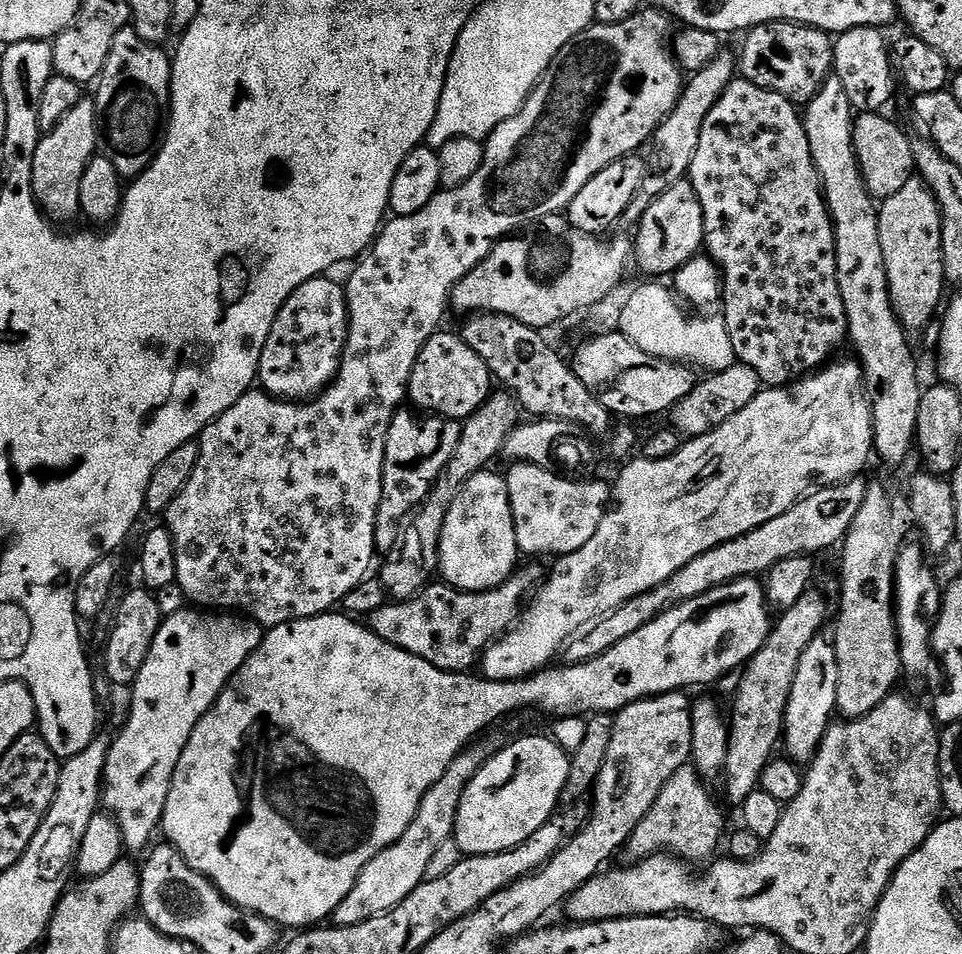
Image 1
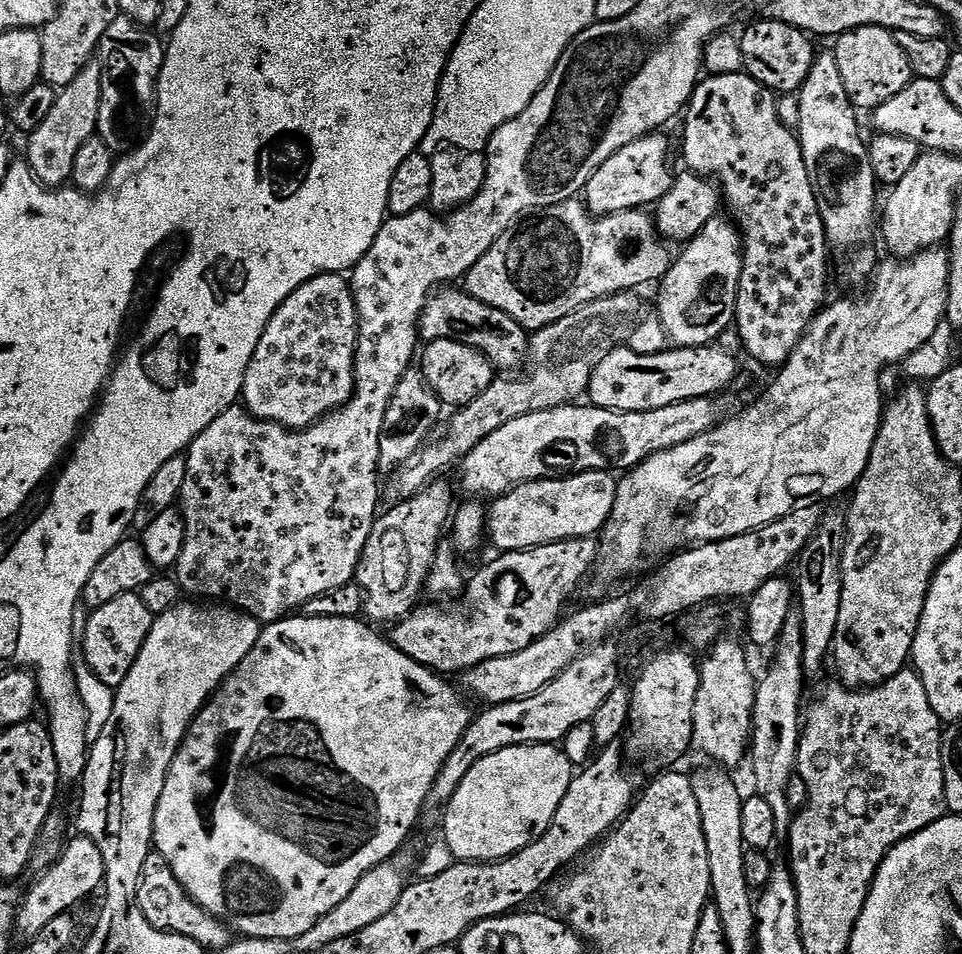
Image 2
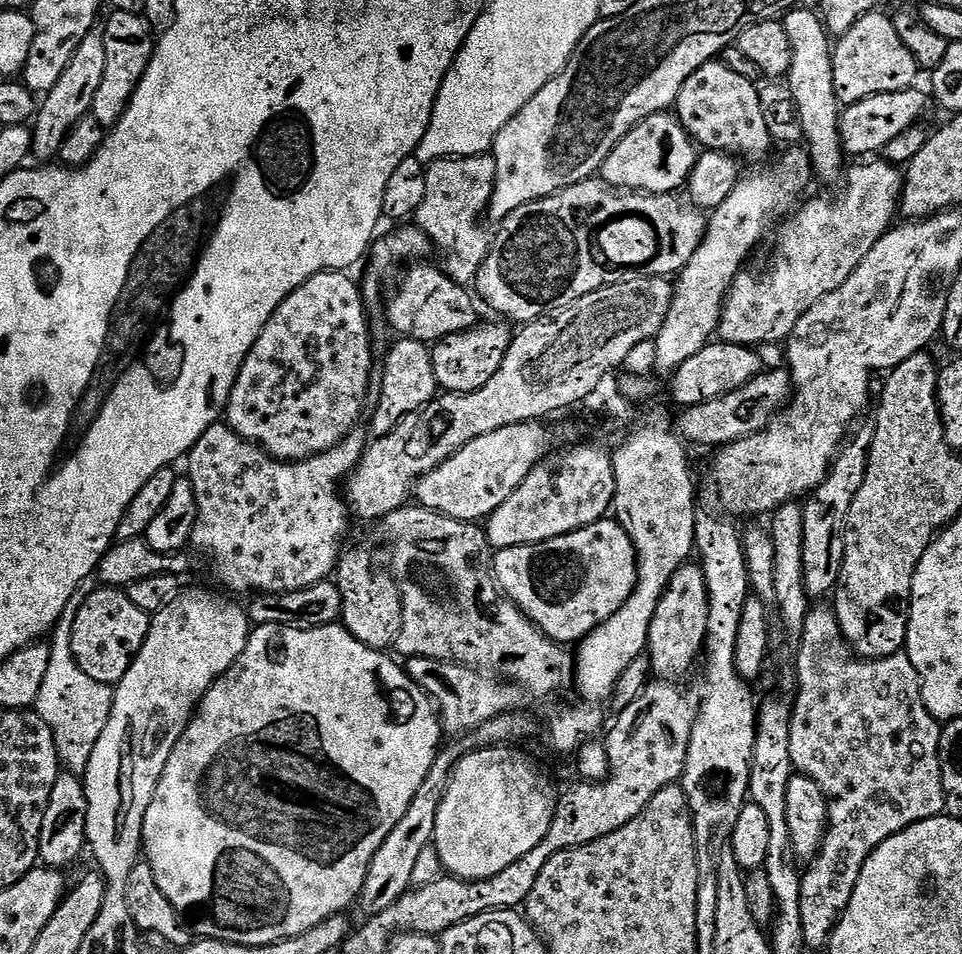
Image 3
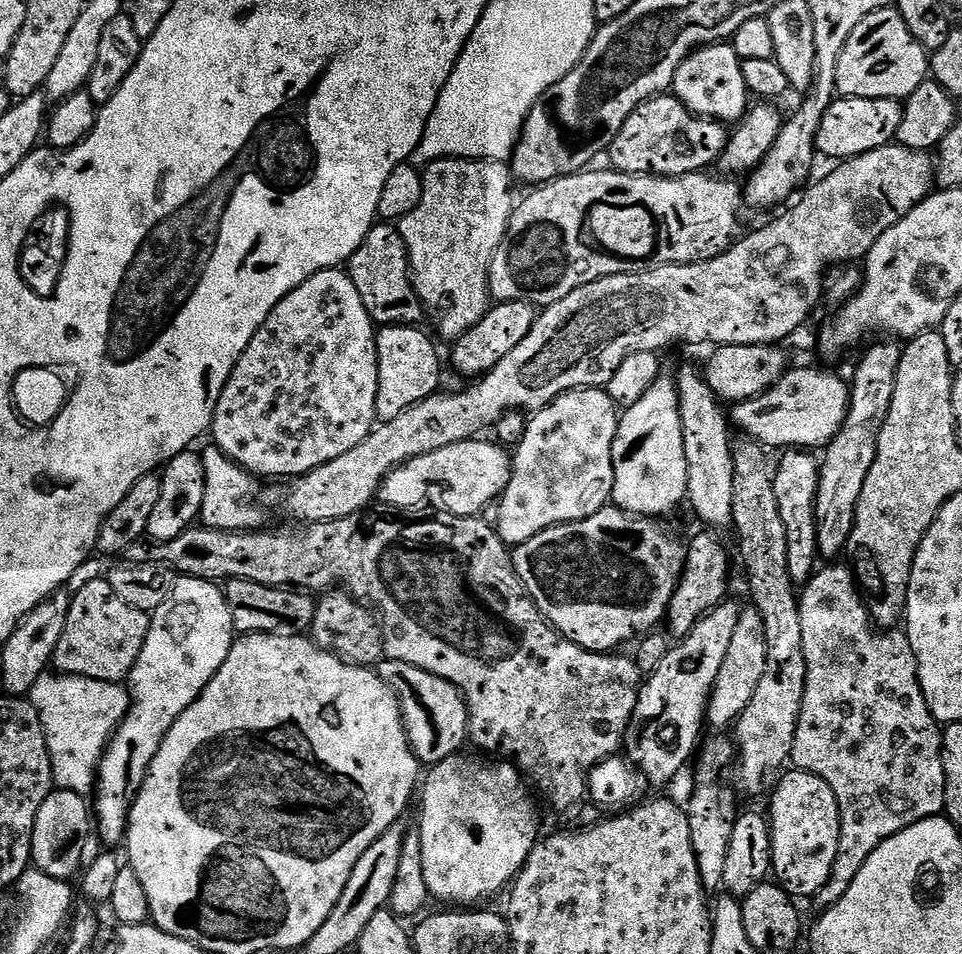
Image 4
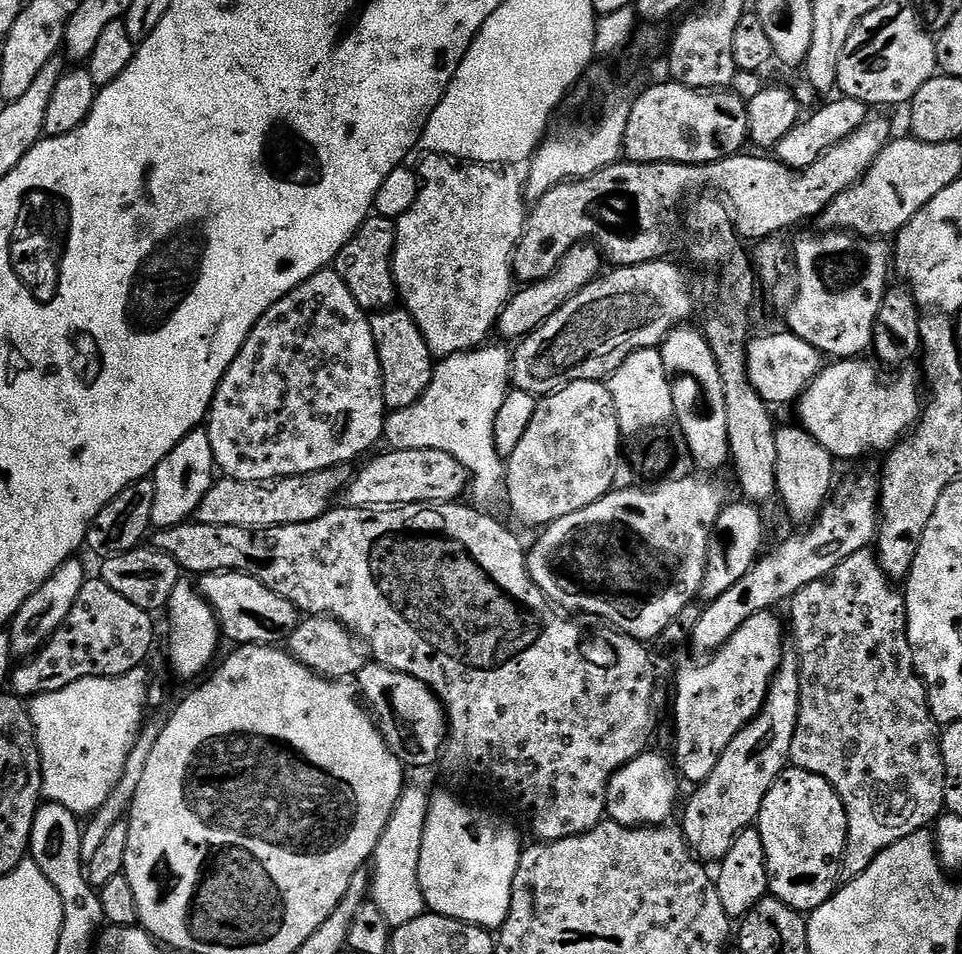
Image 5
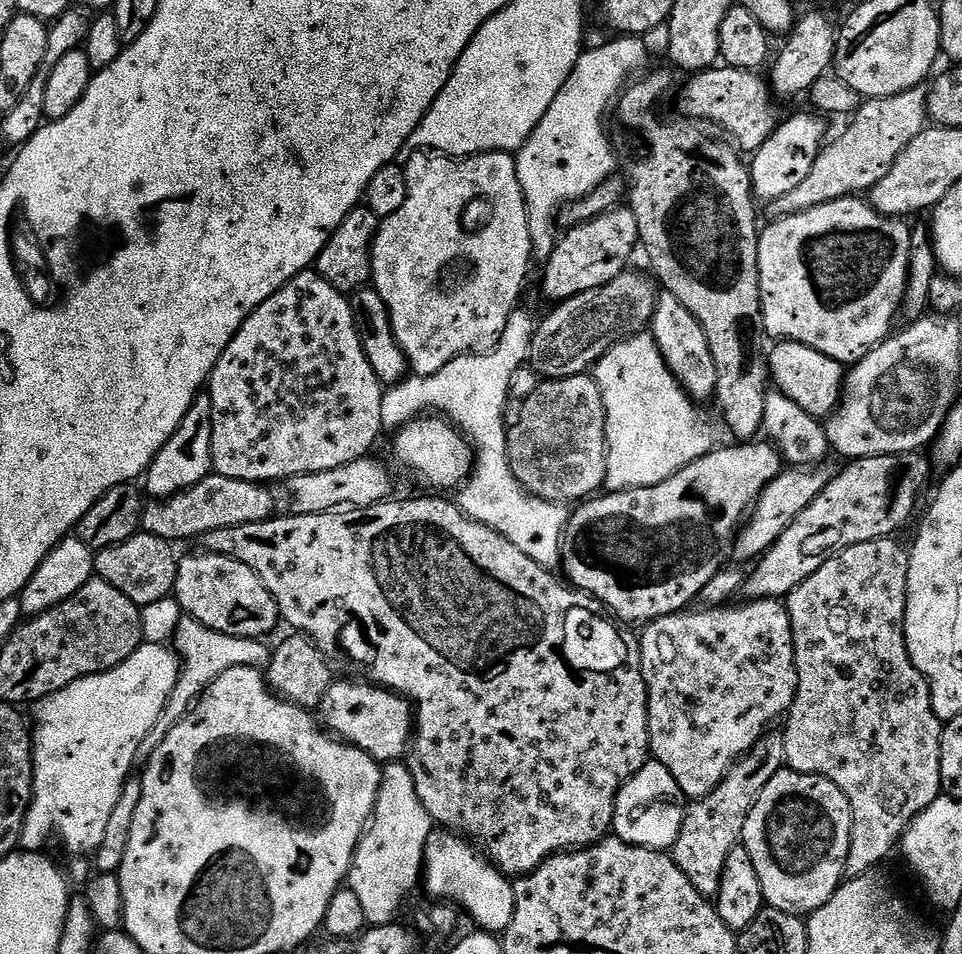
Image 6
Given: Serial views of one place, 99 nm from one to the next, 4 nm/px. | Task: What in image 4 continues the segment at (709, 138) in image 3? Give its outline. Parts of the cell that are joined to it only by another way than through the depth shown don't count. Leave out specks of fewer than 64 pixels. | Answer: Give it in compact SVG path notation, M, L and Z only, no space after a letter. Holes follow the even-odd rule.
M728 42L697 48L678 66L678 74L674 74L670 89L671 95L677 96L696 116L705 116L707 120L717 122L739 122L750 107L750 93L746 78L742 78L740 61L740 55Z

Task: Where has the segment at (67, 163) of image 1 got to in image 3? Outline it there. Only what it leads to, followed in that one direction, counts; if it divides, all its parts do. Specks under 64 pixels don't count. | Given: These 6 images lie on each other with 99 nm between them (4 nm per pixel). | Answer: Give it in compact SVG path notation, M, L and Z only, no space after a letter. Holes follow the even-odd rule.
M97 26L86 34L86 38L82 38L82 44L78 46L74 58L70 58L70 66L62 70L62 78L58 78L56 85L49 92L43 93L39 101L38 111L31 125L31 155L40 159L37 161L48 162L51 161L48 160L51 156L52 159L59 157L62 142L66 134L70 134L74 122L91 113L94 94L98 94L102 74L106 74L106 42L103 27Z

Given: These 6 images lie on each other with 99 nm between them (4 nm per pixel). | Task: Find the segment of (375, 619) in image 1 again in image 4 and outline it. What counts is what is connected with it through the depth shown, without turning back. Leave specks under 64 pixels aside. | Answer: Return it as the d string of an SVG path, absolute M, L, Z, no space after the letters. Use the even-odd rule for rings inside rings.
M609 506L585 520L559 524L534 534L534 538L515 545L512 561L528 595L557 632L591 652L611 653L619 649L619 644L653 631L659 625L656 623L667 617L672 595L688 561L688 549L685 541L680 541L664 524L667 523L660 518L635 516Z

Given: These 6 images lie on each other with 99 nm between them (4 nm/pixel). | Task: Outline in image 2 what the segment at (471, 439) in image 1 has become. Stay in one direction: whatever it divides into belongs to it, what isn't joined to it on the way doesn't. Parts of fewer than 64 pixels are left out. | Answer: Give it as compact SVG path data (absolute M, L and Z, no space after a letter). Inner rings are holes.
M444 478L422 489L408 500L401 500L399 504L389 507L389 512L377 515L374 526L370 530L370 538L366 538L366 546L362 550L360 565L356 567L355 583L360 585L362 593L362 612L373 625L391 626L397 620L405 620L413 608L421 603L422 593L425 591L428 574L436 562L436 554L441 547L440 531L450 524L450 517L454 512L452 504L452 488Z

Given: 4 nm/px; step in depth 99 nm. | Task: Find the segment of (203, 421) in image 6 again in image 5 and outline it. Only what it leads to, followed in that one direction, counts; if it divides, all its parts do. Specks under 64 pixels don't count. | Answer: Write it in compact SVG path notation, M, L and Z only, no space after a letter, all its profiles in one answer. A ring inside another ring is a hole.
M197 430L186 434L166 458L158 465L151 479L154 482L154 514L152 523L157 529L173 528L191 521L196 515L202 498L212 488L214 475L217 471L214 462L214 450L210 450L210 438L207 431Z

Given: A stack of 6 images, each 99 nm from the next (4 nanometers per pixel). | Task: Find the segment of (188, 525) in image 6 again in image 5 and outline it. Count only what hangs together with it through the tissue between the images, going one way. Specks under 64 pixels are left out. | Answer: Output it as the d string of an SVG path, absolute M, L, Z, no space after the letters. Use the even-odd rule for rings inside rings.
M348 466L327 468L305 476L287 476L281 480L242 482L220 478L202 498L194 517L195 523L206 526L242 526L243 528L273 528L302 522L314 522L333 507L332 499L343 493L354 475Z

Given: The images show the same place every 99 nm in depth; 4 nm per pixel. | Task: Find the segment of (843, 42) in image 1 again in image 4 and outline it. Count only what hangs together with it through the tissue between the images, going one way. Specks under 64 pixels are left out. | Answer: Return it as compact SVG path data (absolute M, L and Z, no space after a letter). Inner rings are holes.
M896 7L883 8L858 22L854 34L838 58L836 90L840 96L854 98L890 98L901 102L908 99L930 76L930 56L906 30L902 14Z

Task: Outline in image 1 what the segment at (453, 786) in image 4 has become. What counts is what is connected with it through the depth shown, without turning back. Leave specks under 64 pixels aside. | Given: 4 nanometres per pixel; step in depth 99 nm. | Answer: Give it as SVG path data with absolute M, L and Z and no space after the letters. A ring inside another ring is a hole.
M524 736L503 748L488 757L462 794L454 838L464 856L509 852L551 820L560 804L569 753L548 736Z

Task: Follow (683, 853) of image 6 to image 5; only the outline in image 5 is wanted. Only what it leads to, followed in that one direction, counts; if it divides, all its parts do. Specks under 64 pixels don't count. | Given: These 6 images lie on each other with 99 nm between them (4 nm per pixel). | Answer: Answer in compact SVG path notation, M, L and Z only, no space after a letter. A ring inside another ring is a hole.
M788 650L780 659L778 670L770 682L770 690L766 694L766 702L762 706L762 710L736 735L734 742L730 742L730 746L726 746L726 750L718 758L718 766L714 766L714 770L710 770L710 778L706 778L691 789L692 797L689 798L688 805L684 808L682 831L688 848L697 860L701 862L724 860L726 854L730 854L730 846L734 846L734 838L738 838L738 834L742 830L755 825L762 810L762 802L766 798L766 794L770 794L770 786L774 786L776 779L784 773L785 768L789 767L792 758L790 746L794 742L794 730L798 726L799 709L800 660L795 651Z

